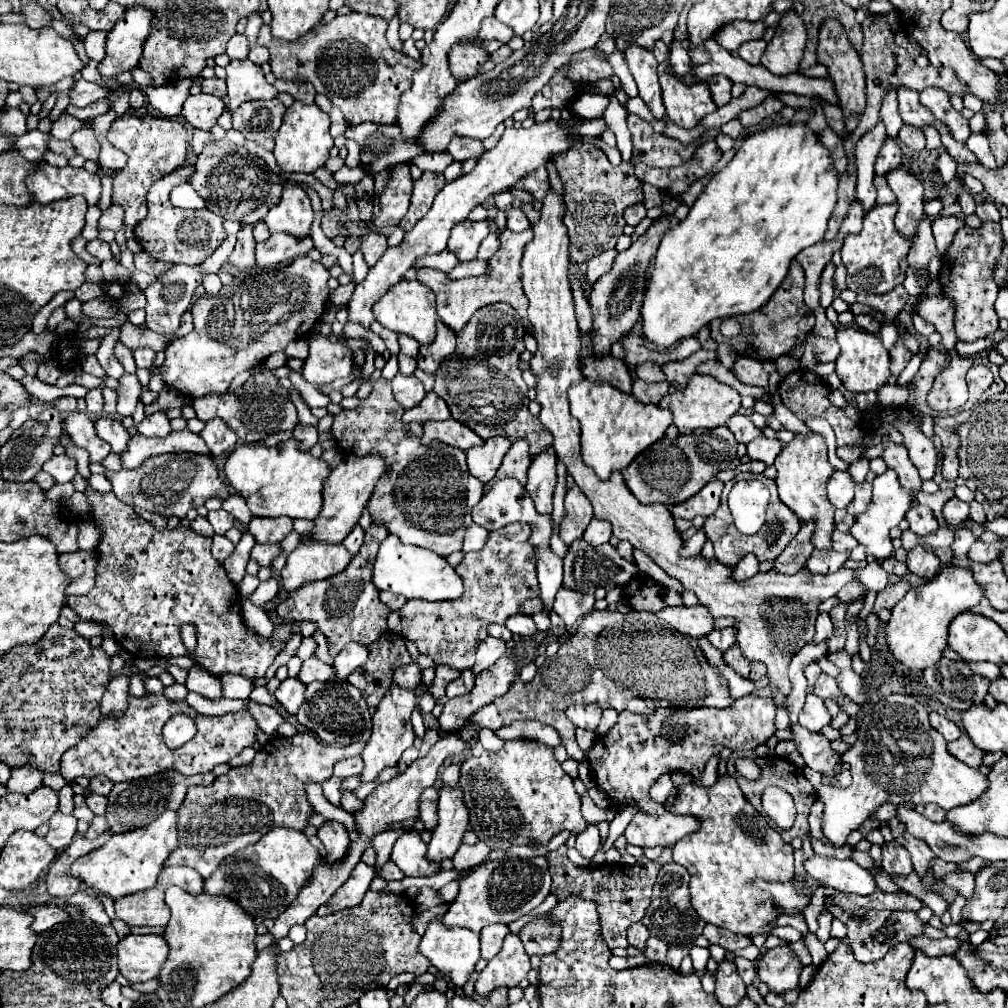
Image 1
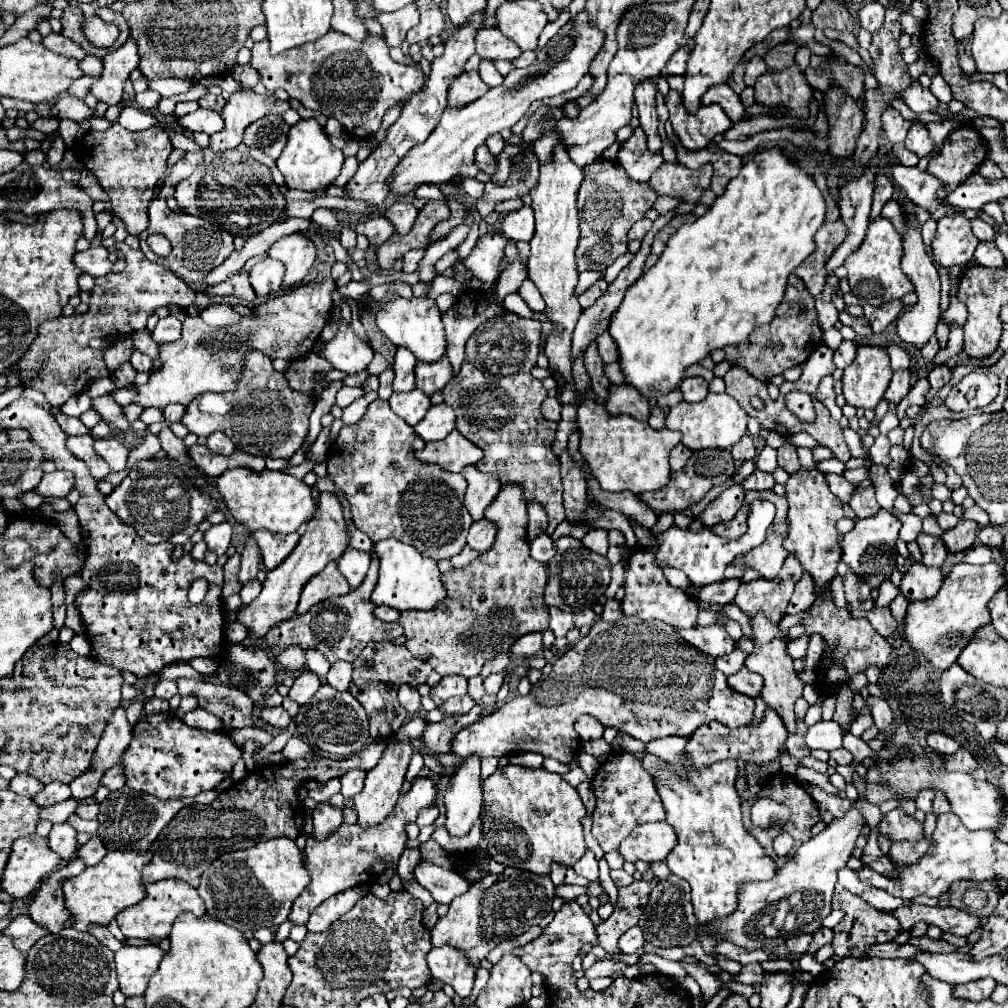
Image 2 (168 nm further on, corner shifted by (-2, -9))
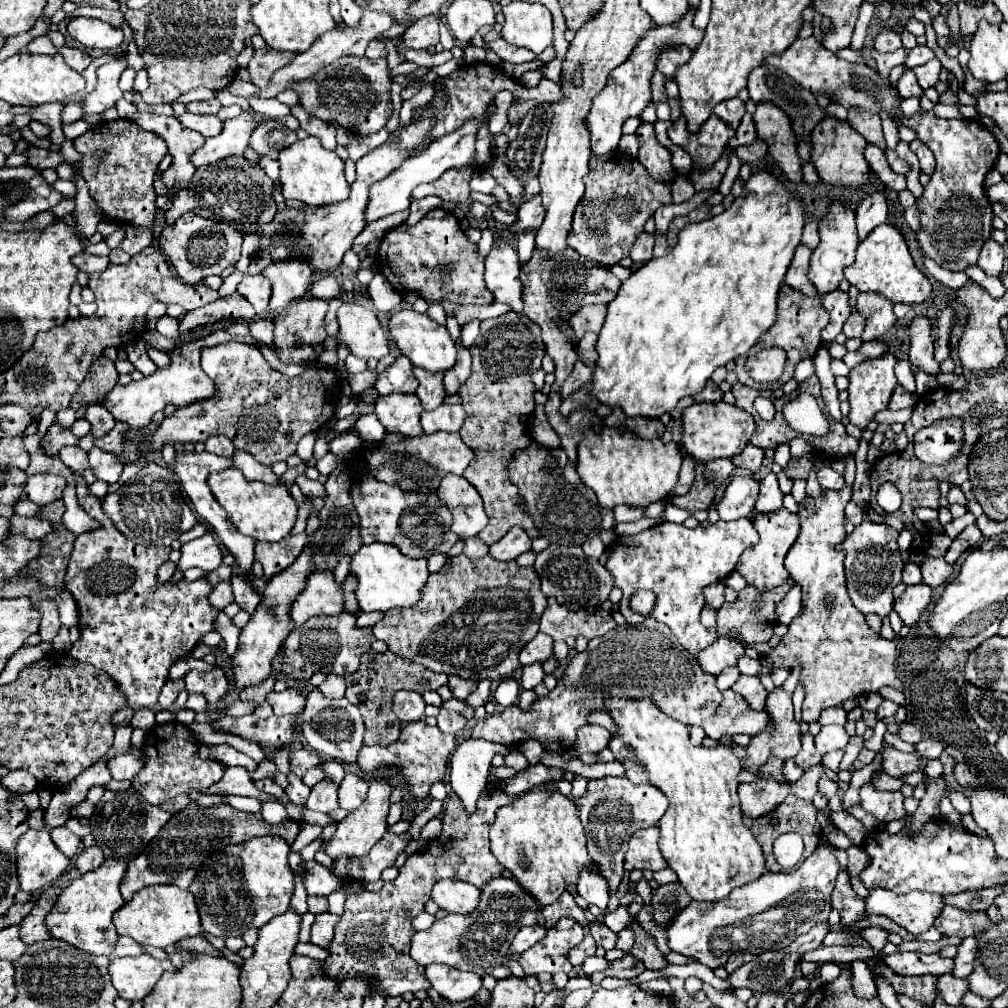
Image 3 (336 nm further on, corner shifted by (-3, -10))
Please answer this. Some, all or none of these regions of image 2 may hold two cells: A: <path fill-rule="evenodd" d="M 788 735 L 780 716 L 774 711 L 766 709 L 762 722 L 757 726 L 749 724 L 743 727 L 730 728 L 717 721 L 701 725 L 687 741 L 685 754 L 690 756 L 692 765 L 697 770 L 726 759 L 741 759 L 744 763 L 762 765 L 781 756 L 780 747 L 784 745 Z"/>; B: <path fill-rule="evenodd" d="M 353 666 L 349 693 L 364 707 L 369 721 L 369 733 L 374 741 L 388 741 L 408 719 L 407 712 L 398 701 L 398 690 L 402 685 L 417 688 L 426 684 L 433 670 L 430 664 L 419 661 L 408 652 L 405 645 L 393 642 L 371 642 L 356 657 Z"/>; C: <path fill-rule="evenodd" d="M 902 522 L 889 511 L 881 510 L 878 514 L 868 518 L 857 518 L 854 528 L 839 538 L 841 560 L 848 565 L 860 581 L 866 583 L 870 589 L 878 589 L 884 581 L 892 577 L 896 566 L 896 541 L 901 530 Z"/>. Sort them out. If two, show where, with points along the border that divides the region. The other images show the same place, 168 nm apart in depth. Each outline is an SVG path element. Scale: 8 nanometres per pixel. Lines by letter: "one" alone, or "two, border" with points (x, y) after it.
A: one
B: one
C: one

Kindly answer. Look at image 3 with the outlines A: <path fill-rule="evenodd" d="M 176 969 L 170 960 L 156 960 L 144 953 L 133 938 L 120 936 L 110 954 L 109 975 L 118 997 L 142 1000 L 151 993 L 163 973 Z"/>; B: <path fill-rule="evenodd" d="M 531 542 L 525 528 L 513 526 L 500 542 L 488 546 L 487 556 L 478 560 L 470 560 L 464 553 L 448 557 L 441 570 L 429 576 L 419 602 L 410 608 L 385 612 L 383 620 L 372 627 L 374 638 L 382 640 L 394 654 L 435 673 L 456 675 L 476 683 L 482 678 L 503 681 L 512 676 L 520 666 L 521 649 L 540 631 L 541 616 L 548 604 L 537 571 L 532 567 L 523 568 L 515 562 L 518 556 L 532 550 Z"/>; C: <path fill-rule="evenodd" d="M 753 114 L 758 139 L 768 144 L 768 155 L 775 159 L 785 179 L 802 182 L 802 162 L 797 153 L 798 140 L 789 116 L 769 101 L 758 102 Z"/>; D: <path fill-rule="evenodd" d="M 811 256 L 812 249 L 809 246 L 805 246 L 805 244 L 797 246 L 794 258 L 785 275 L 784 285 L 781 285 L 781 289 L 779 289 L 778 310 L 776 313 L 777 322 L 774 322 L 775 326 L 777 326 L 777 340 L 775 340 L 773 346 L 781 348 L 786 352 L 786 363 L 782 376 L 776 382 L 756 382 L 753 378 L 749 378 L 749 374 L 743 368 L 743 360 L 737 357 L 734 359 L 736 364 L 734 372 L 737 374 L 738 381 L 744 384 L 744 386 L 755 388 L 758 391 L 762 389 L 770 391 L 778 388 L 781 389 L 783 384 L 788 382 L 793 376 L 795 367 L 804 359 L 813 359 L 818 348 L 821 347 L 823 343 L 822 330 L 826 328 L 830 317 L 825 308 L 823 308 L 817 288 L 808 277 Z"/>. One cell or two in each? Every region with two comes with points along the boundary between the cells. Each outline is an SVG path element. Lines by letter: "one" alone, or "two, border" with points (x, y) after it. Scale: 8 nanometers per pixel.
A: two, border (143, 953), (112, 957), (110, 959)
B: two, border (488, 555), (501, 560), (514, 560)
C: one
D: two, border (784, 285), (790, 285), (809, 296), (817, 295)

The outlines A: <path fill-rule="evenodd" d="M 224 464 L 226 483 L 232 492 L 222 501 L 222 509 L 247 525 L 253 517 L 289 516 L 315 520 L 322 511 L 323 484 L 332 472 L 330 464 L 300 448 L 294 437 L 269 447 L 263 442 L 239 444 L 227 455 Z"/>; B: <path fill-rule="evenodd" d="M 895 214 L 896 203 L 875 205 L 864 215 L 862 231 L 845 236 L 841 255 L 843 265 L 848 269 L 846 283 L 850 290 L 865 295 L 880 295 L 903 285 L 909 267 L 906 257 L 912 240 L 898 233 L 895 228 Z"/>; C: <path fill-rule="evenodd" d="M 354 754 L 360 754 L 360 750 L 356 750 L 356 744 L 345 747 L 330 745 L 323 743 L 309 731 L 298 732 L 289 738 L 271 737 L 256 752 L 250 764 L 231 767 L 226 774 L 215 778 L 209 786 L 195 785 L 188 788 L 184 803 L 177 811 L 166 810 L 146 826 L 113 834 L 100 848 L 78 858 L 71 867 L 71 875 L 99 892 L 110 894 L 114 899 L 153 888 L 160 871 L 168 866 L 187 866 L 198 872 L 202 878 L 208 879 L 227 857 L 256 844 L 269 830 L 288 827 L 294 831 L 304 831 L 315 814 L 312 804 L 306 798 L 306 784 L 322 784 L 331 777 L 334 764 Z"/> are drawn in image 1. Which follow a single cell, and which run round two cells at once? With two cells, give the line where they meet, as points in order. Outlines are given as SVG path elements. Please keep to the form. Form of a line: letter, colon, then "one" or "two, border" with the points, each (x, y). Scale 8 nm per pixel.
A: two, border (232, 492), (236, 492), (243, 499), (253, 516)
B: one
C: two, border (177, 811), (178, 845), (165, 859), (165, 866)

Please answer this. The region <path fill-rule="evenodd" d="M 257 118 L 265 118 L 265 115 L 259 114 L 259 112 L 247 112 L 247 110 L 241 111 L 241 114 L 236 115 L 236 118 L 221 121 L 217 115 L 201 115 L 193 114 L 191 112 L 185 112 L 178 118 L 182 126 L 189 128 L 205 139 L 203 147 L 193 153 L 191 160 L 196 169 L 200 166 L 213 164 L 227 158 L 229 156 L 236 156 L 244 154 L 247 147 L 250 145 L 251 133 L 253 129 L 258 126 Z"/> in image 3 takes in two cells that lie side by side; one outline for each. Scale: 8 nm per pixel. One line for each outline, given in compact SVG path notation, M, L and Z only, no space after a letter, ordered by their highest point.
M244 110L236 118L222 121L221 133L217 137L205 139L203 147L193 153L191 160L196 169L229 156L244 154L250 145L251 133L258 126L257 118L265 118L265 115Z
M185 112L179 116L178 120L182 126L198 133L204 139L217 137L221 133L221 129L223 129L222 121L217 115L201 115Z

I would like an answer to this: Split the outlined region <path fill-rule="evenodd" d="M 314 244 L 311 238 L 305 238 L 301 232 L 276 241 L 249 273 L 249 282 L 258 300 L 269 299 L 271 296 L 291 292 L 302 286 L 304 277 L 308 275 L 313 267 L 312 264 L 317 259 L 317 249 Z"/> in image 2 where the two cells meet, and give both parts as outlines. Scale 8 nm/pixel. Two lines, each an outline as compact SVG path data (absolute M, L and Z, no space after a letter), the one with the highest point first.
M301 232L295 235L290 235L289 237L284 237L279 241L276 241L270 249L267 251L267 257L281 261L284 264L284 277L282 280L282 286L280 286L279 292L291 292L299 288L303 284L304 277L308 275L308 272L313 267L317 253L316 247L314 246L314 241L311 238L305 238Z
M261 257L249 273L249 282L258 300L269 299L280 294L284 277L284 264L271 257Z

